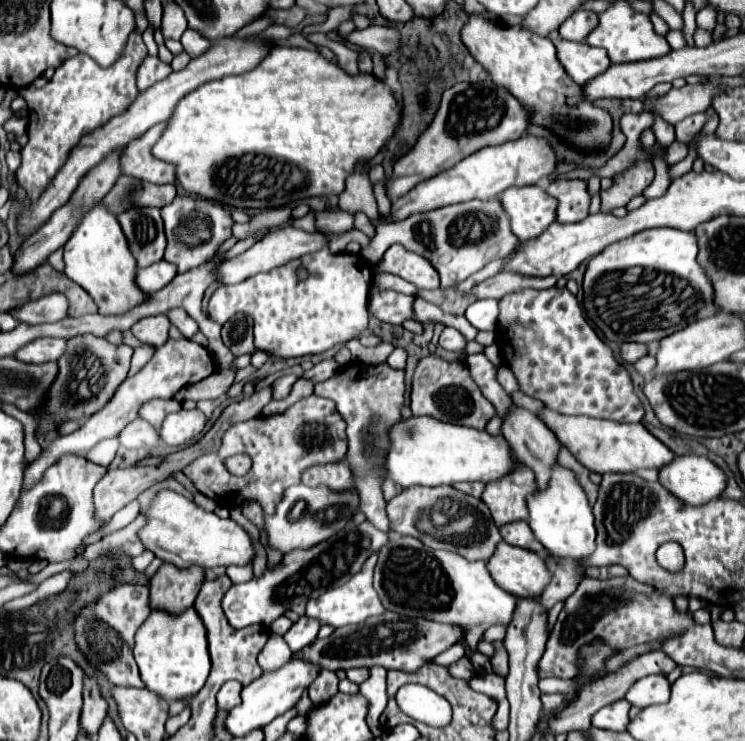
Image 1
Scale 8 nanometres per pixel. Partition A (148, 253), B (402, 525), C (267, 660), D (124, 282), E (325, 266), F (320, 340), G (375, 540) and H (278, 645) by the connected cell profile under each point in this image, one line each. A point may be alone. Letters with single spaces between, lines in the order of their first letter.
A
B
C H
D
E F
G

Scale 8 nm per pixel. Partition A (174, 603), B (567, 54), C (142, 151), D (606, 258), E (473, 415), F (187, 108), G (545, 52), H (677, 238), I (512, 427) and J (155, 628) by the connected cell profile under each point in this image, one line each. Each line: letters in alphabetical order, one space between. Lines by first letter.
A
B
C
D H
E
F
G
I
J

